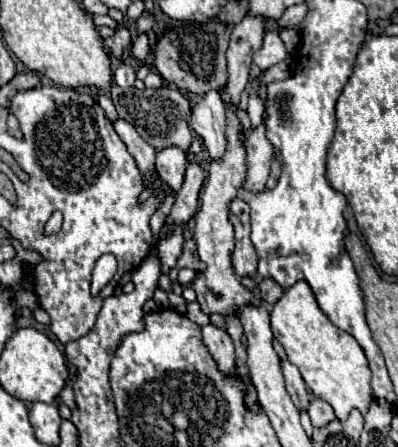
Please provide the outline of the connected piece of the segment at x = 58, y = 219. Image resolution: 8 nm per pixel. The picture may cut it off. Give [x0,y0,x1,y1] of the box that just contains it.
[44,211,63,235]

